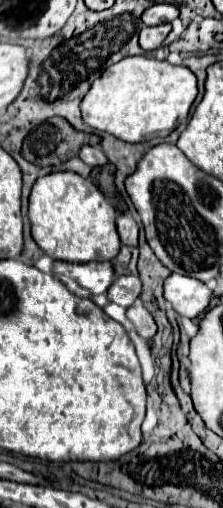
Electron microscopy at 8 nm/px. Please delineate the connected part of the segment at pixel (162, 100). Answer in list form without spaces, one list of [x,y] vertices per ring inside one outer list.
[[[133,55],[107,67],[103,75],[93,81],[81,103],[81,113],[89,127],[129,143],[139,143],[153,133],[173,131],[177,123],[187,119],[195,97],[197,77],[191,69],[159,61],[151,55]]]

